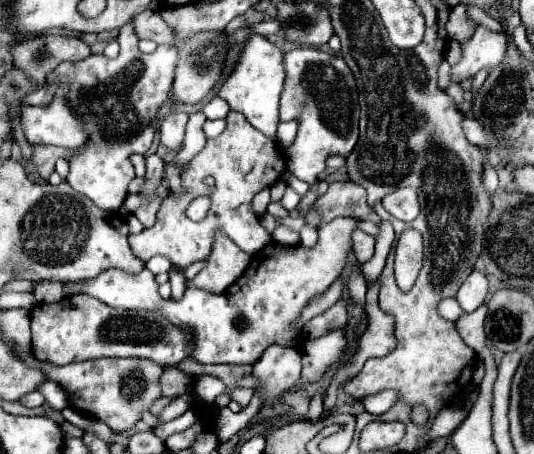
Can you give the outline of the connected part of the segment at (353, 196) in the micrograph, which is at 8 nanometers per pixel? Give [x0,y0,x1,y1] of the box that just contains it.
[314,182,380,224]

